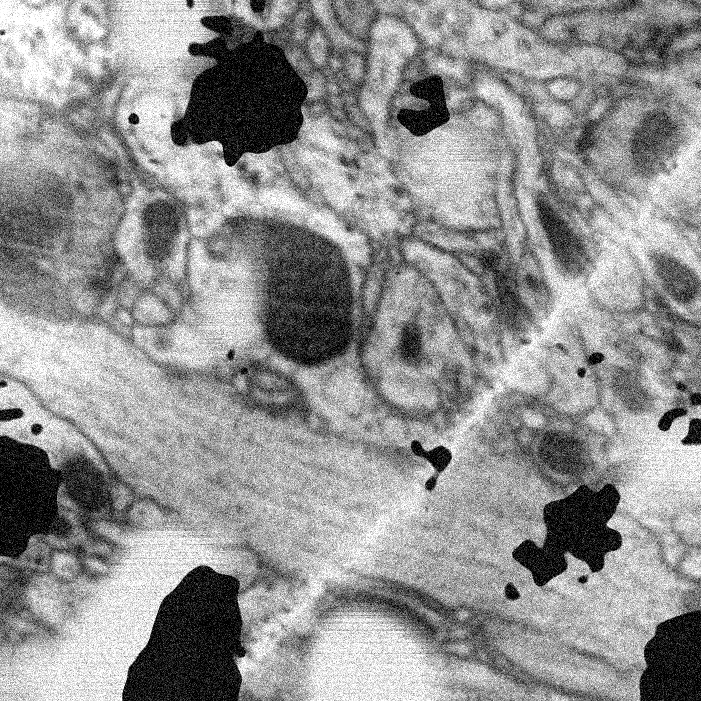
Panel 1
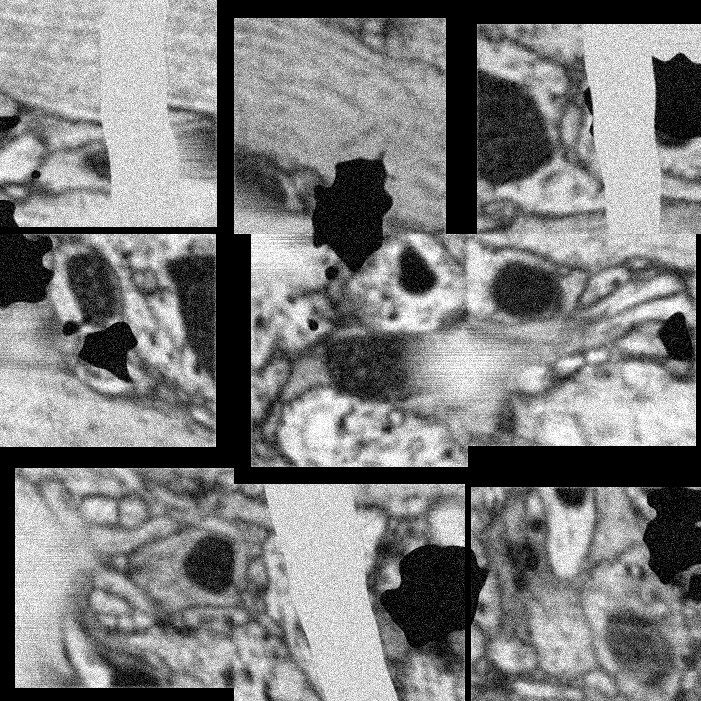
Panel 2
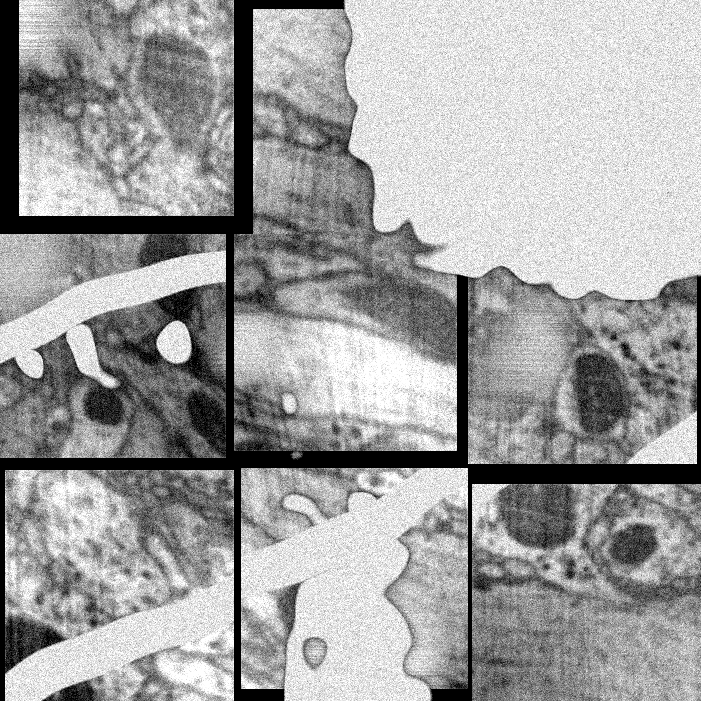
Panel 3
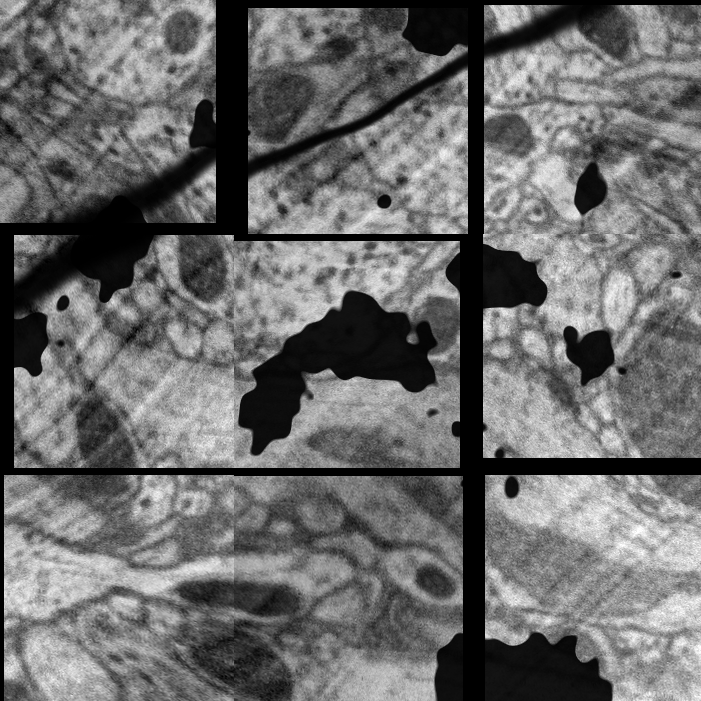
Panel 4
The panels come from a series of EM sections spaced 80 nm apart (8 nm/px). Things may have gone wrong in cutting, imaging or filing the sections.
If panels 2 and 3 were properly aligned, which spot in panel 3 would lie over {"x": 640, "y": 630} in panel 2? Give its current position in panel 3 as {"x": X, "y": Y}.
{"x": 182, "y": 59}

